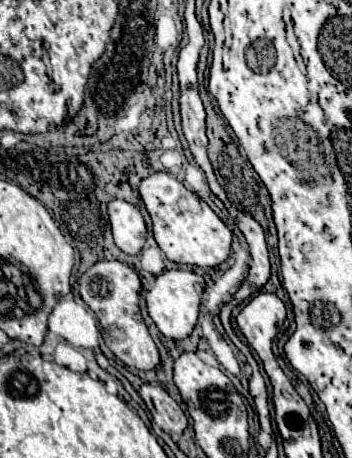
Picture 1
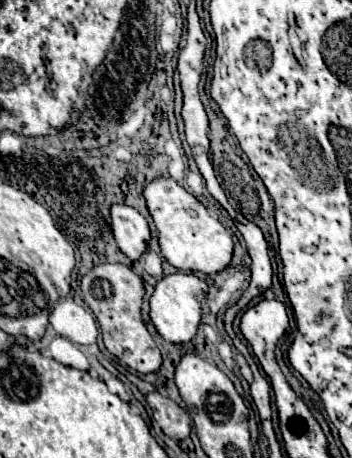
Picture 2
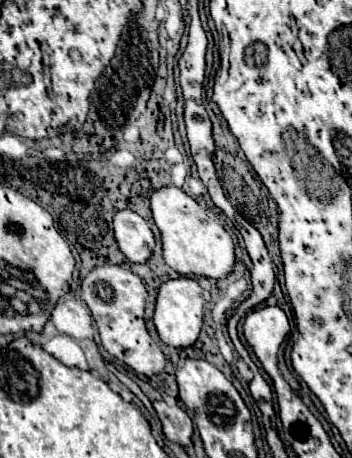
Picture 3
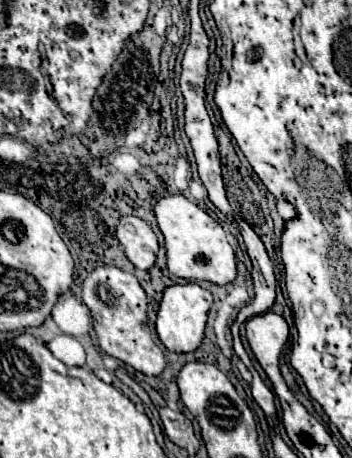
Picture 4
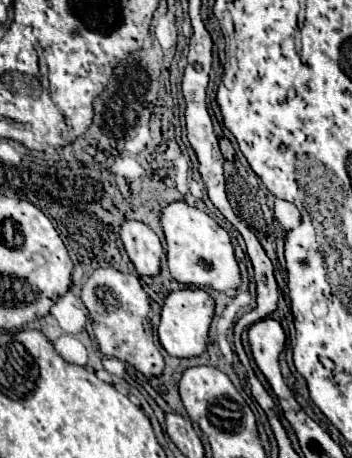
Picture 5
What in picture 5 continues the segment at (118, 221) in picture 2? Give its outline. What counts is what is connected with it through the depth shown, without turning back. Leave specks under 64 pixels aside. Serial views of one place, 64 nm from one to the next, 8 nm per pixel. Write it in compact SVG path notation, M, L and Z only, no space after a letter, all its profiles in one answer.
M126 220L120 226L120 240L136 266L138 274L154 276L160 270L160 254L162 246L154 230L138 220Z

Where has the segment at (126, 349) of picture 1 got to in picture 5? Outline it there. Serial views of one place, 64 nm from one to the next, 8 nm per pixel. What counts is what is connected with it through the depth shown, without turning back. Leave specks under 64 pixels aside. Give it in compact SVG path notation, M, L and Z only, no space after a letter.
M98 268L82 286L82 300L90 312L92 330L100 352L128 362L144 376L160 376L164 370L164 358L154 344L148 310L150 300L134 274L124 274L116 268Z

